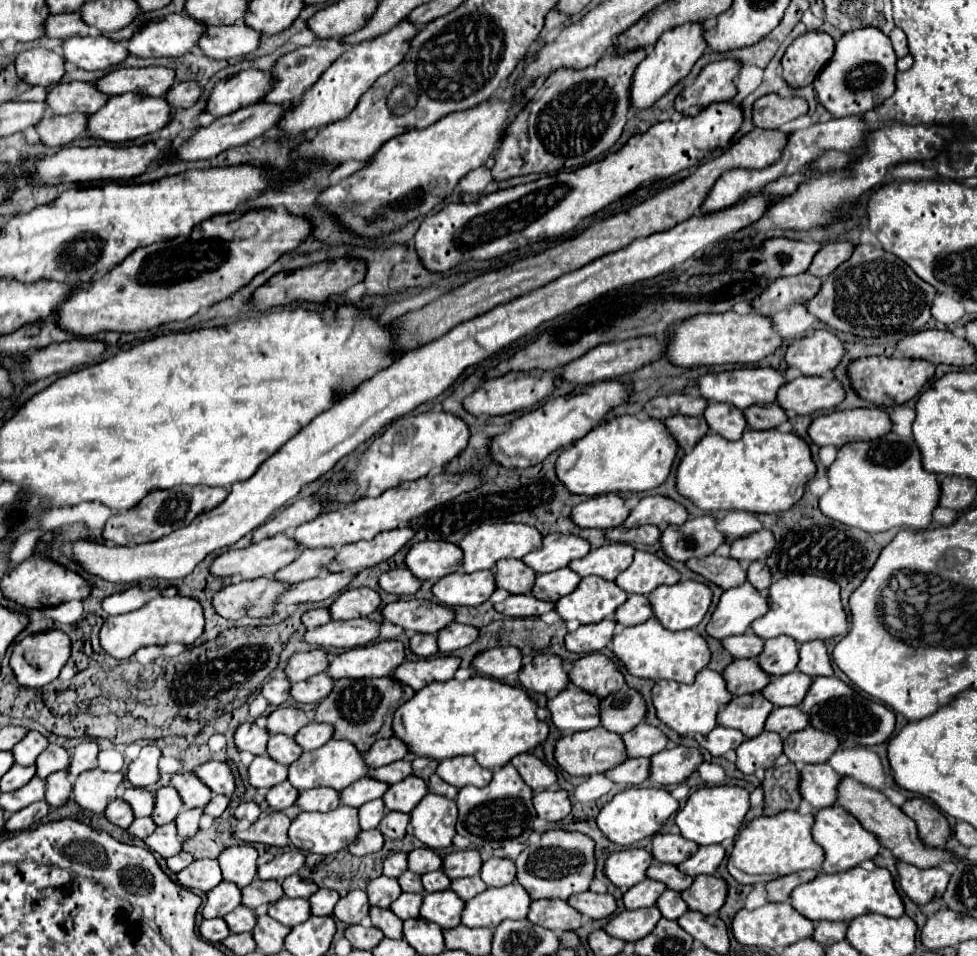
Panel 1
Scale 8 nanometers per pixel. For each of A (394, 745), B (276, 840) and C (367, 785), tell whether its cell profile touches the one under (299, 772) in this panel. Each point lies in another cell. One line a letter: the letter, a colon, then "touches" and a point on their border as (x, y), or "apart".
A: touches (365, 762)
B: apart
C: touches (352, 783)

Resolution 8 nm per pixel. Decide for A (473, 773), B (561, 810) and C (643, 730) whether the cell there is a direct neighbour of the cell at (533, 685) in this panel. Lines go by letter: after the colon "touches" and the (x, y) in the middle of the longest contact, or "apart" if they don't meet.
A: apart
B: apart
C: apart

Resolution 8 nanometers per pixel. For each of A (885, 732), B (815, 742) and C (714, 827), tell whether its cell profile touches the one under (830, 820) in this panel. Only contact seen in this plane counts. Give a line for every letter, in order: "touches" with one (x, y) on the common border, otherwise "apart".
A: apart
B: apart
C: apart

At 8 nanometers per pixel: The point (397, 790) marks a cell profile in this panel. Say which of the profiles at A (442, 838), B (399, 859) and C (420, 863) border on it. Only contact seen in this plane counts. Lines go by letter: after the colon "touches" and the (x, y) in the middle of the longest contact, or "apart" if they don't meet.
A: touches (418, 803)
B: apart
C: apart

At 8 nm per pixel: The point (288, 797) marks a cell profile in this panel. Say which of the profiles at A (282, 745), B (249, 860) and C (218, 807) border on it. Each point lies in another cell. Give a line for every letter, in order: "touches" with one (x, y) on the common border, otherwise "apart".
A: apart
B: apart
C: apart

